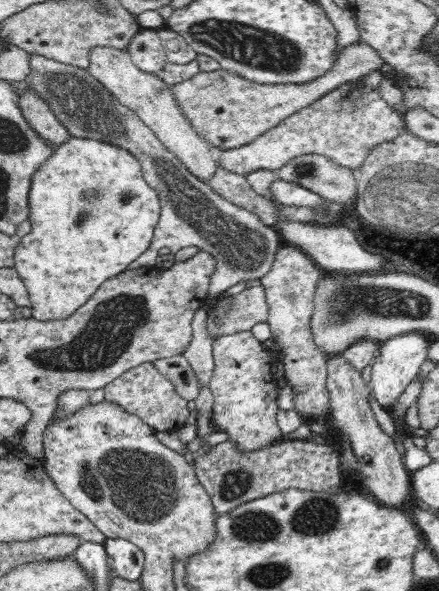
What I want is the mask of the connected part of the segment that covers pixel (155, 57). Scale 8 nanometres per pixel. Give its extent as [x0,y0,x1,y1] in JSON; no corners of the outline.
[126,29,168,74]

